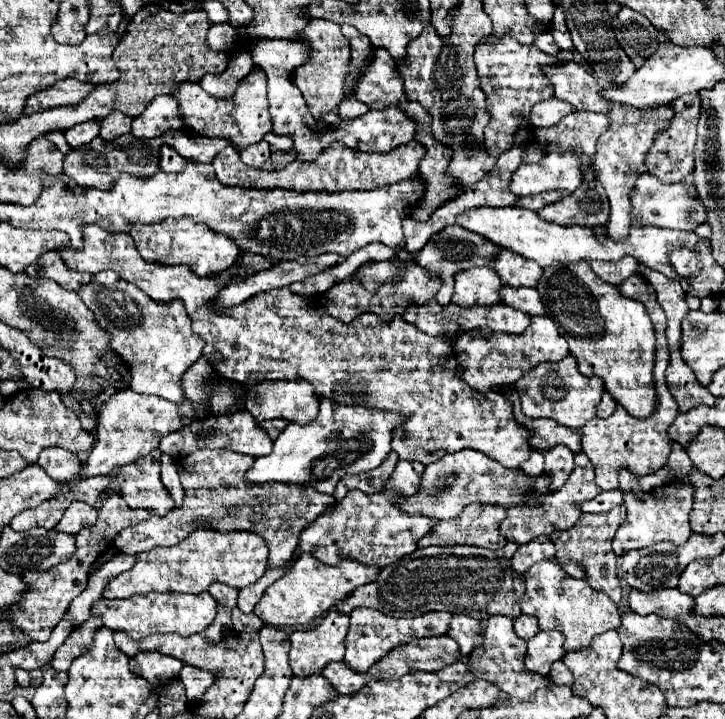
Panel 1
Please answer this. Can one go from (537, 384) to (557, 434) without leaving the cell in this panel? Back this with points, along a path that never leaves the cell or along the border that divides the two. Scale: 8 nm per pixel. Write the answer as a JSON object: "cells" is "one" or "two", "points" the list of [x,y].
{"cells":"two","points":[[513,387],[519,395],[521,410],[526,417],[548,418],[556,423],[564,424],[566,427],[581,430]]}

